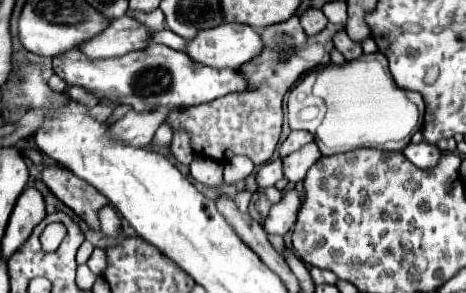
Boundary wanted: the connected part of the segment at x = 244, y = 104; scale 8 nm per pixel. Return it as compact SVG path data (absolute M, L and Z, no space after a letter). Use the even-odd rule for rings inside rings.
M298 16L274 24L262 30L264 50L258 58L244 64L240 70L246 74L250 82L250 90L242 94L228 94L224 98L216 98L206 104L190 106L184 110L174 110L166 122L172 130L188 130L192 134L192 148L200 156L208 156L212 160L232 158L236 154L244 154L252 158L254 164L264 164L276 150L276 144L282 134L282 96L286 90L296 84L302 74L312 68L330 64L330 52L334 50L334 34L344 30L344 24L328 24L326 30L318 34L318 38L306 38Z

